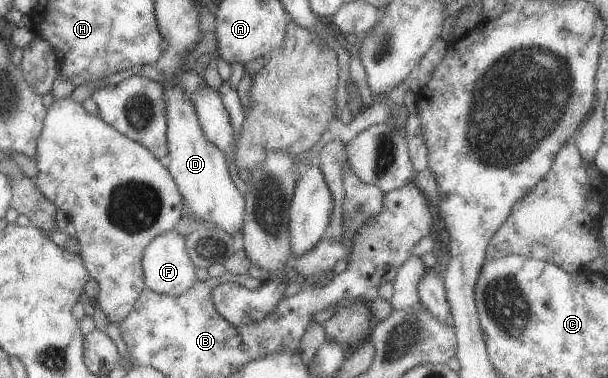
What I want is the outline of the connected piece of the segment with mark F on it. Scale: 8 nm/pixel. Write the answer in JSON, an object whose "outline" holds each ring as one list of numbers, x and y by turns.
{"outline":[[174,228,156,235,148,243,142,251,140,266,145,289,166,297,178,297,178,295,186,293,190,287,194,287,194,281,197,280,195,268,192,267,190,259,186,257,184,237,177,233]]}

